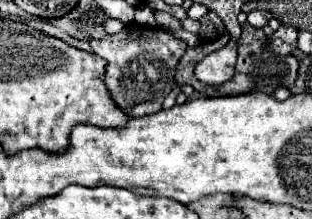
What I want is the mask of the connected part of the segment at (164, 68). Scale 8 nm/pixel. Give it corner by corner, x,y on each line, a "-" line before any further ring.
137,24
127,28
125,32
105,36
103,40
91,40
91,48
95,54
107,60
107,74
105,84
115,100
115,104
127,112
129,116
147,116
155,114
163,106
163,98
173,88
173,74
179,58
187,50
187,42
175,38
165,28
149,28

